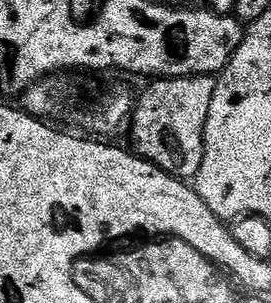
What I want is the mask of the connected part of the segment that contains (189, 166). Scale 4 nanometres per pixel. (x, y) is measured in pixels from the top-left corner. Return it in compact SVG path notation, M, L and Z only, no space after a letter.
M192 74L182 78L158 78L150 81L150 83L150 86L142 92L141 99L135 102L131 110L134 146L132 146L132 149L140 157L155 163L160 170L167 171L172 178L196 179L199 164L203 164L207 112L211 108L211 96L215 96L217 78L211 74Z

